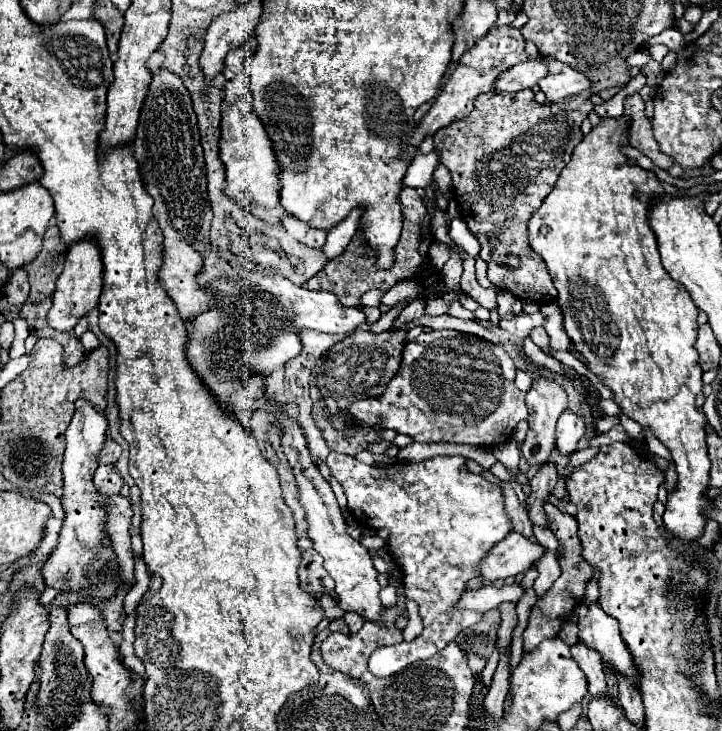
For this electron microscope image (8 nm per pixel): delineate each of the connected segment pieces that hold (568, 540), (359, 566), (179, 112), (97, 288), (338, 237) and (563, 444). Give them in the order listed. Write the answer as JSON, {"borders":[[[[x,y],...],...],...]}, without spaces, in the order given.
{"borders":[[[[546,502],[544,504],[546,516],[548,516],[548,528],[556,534],[558,542],[560,542],[560,554],[558,554],[558,564],[560,564],[560,578],[552,584],[552,588],[548,592],[544,592],[542,596],[536,598],[536,604],[532,606],[532,614],[530,614],[530,622],[528,628],[524,630],[524,652],[534,650],[544,638],[554,638],[558,636],[562,624],[568,620],[568,616],[572,616],[572,608],[582,600],[584,596],[584,588],[588,584],[588,580],[594,574],[594,568],[590,564],[586,564],[582,560],[580,554],[580,540],[578,540],[578,526],[574,516],[562,514],[554,504]]],[[[272,410],[274,414],[278,414],[274,418],[274,424],[280,428],[282,432],[282,448],[284,448],[284,456],[288,460],[288,464],[292,466],[294,478],[296,478],[296,486],[298,486],[298,494],[300,494],[300,504],[306,512],[306,520],[308,520],[308,538],[312,542],[312,548],[324,558],[324,568],[326,572],[334,578],[336,582],[336,594],[338,594],[338,606],[342,610],[348,612],[356,612],[360,616],[364,616],[366,620],[380,620],[380,612],[384,610],[384,606],[380,604],[380,584],[376,580],[378,572],[370,560],[368,550],[354,538],[350,538],[346,534],[346,522],[342,518],[340,506],[336,502],[336,496],[330,488],[330,484],[322,478],[322,474],[318,472],[318,466],[312,462],[310,452],[306,448],[306,440],[302,436],[302,428],[298,426],[298,422],[294,418],[290,418],[286,412],[282,410]]],[[[160,68],[158,74],[152,78],[148,98],[144,100],[138,130],[134,136],[134,158],[140,164],[140,174],[144,178],[148,194],[154,198],[154,218],[160,224],[160,230],[164,234],[164,264],[160,270],[160,282],[168,290],[168,296],[172,298],[180,318],[184,322],[192,322],[196,316],[208,312],[216,300],[210,292],[206,292],[202,286],[198,286],[196,276],[200,274],[204,260],[202,254],[206,246],[210,244],[210,222],[212,222],[212,208],[210,198],[206,192],[206,164],[202,156],[200,146],[200,134],[196,124],[196,114],[192,110],[192,100],[188,90],[184,90],[184,84],[176,74]]],[[[80,240],[68,248],[64,270],[52,294],[52,308],[48,310],[48,324],[60,332],[72,332],[78,320],[98,306],[100,292],[102,292],[102,258],[100,258],[98,246],[92,240]]],[[[354,208],[342,222],[338,222],[338,224],[328,232],[326,244],[322,246],[322,254],[326,256],[326,260],[332,260],[332,258],[340,256],[340,254],[346,250],[350,238],[354,236],[354,232],[356,232],[356,228],[358,228],[358,222],[360,222],[362,214],[364,214],[362,208]]],[[[566,410],[558,418],[558,426],[556,426],[556,450],[562,456],[576,452],[578,440],[584,436],[584,432],[586,432],[584,418],[578,418],[574,412]]]]}

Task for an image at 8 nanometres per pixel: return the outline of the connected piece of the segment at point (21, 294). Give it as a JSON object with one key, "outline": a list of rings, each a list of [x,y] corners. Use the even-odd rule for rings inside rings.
{"outline":[[[16,270],[12,272],[12,278],[10,282],[4,286],[4,296],[10,304],[26,304],[28,300],[28,292],[30,292],[30,286],[28,286],[28,276],[26,276],[26,270]]]}

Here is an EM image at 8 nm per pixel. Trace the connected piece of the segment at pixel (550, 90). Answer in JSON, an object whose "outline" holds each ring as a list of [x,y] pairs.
{"outline":[[[542,56],[542,62],[546,64],[548,74],[544,78],[540,78],[538,86],[546,94],[548,102],[558,102],[562,98],[580,94],[590,88],[588,78],[584,74],[576,72],[574,68],[570,68],[568,64],[558,62],[550,56]]]}

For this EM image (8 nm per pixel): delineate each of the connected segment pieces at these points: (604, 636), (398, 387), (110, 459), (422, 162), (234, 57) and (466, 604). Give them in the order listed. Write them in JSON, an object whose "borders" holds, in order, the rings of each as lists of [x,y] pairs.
{"borders":[[[[590,604],[588,614],[584,618],[578,618],[578,628],[580,642],[594,646],[600,652],[606,664],[606,672],[612,672],[610,668],[616,666],[616,670],[632,674],[632,678],[638,682],[636,666],[632,666],[632,654],[628,654],[628,648],[620,638],[618,622],[614,618],[608,618],[608,614],[604,614],[598,604]]],[[[456,330],[422,332],[414,342],[408,342],[402,352],[402,364],[386,390],[376,398],[356,400],[348,406],[350,414],[364,424],[378,424],[410,436],[414,442],[458,442],[474,446],[494,446],[510,438],[516,424],[528,418],[526,394],[514,384],[516,366],[512,358],[496,344],[478,336]]],[[[106,440],[102,446],[102,452],[100,452],[100,462],[114,466],[118,462],[120,454],[122,454],[122,448],[114,440]]],[[[432,150],[430,154],[422,156],[422,154],[416,154],[402,178],[402,186],[410,186],[410,188],[424,188],[428,186],[428,182],[432,180],[432,172],[436,168],[436,164],[440,162],[440,156],[436,150]]],[[[248,42],[236,50],[230,50],[224,62],[224,100],[222,100],[222,122],[220,122],[220,160],[226,170],[226,184],[224,194],[234,198],[240,208],[248,214],[260,218],[266,224],[280,224],[284,218],[292,214],[284,210],[280,204],[280,164],[276,160],[272,140],[256,116],[252,108],[252,94],[250,94],[250,58],[256,50],[256,42]]],[[[512,584],[512,586],[484,586],[480,590],[466,590],[462,598],[456,602],[456,610],[474,610],[474,612],[488,612],[496,608],[500,602],[518,602],[522,596],[522,586]]]]}

